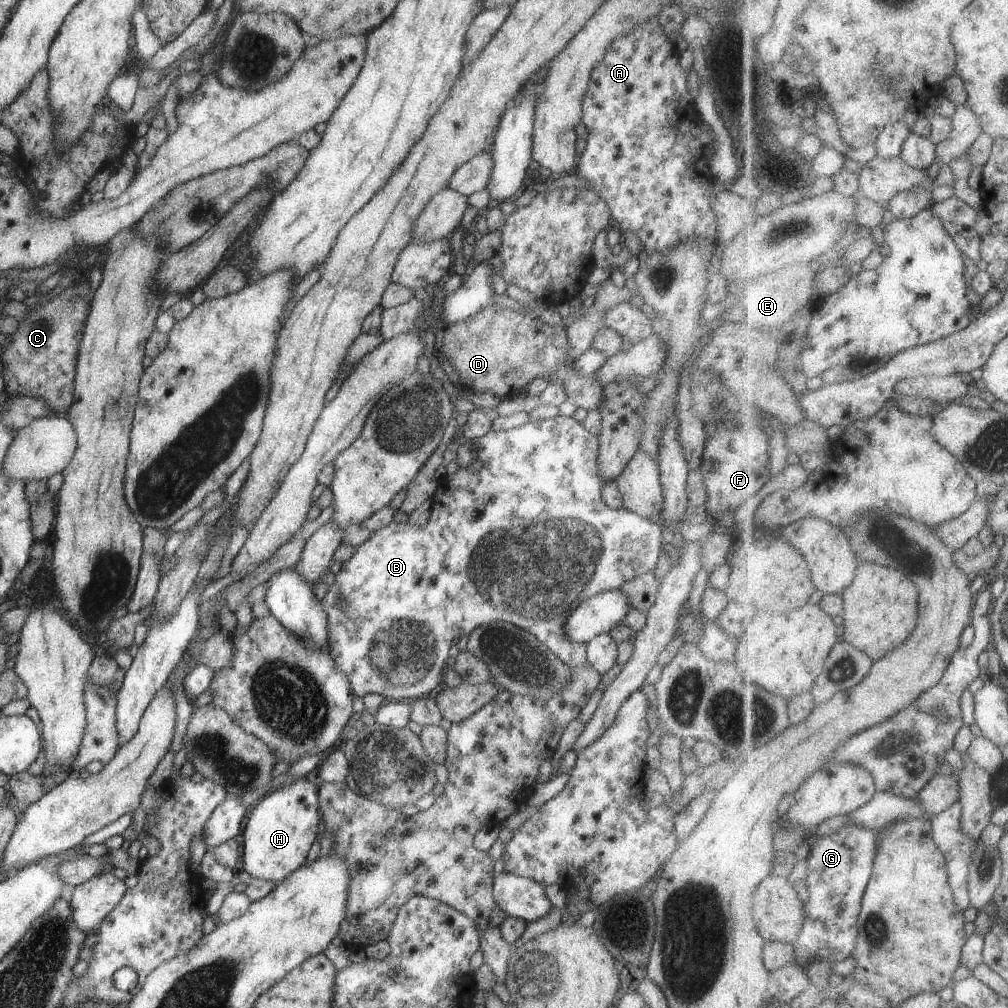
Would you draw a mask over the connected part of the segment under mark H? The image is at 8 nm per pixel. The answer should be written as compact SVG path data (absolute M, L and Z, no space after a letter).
M307 777L287 782L264 796L248 814L239 869L254 879L281 883L306 862L308 851L321 835L318 784Z

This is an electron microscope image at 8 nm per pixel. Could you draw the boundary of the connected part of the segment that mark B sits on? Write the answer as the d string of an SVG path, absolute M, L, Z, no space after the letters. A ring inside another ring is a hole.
M559 414L547 420L543 419L536 422L528 422L524 426L509 429L507 431L488 431L483 437L477 439L466 440L461 438L461 445L457 449L457 459L455 461L459 467L452 476L447 476L448 484L447 486L444 484L444 488L442 488L444 492L436 492L436 494L432 494L432 496L430 496L430 499L434 505L431 508L431 517L427 524L423 527L414 527L408 523L396 523L396 521L392 521L390 524L388 524L388 526L374 531L371 534L371 537L357 548L357 551L352 555L352 558L348 559L348 562L345 562L341 566L340 572L335 576L335 582L330 586L324 599L321 600L322 606L326 611L327 629L329 630L329 655L336 663L336 666L348 677L353 694L364 697L366 694L373 692L374 694L380 694L380 696L383 696L385 701L412 701L419 699L420 697L428 697L428 694L430 694L432 690L436 690L436 688L438 688L438 686L444 682L444 672L446 667L451 663L448 650L450 650L452 642L454 642L454 638L464 639L475 628L478 628L478 626L496 621L510 623L511 625L521 628L522 632L528 631L530 634L533 634L542 644L545 644L557 656L558 659L564 662L564 664L567 664L569 667L579 667L588 664L585 643L574 642L565 635L564 625L566 619L573 613L573 611L576 610L576 607L581 602L588 600L591 596L606 591L618 590L625 582L632 580L635 576L640 576L641 574L646 574L647 572L654 572L656 564L658 564L658 560L660 560L663 533L658 518L647 518L624 508L612 509L604 503L600 497L600 492L604 482L606 481L604 481L599 475L599 463L597 462L599 446L599 439L588 432L582 422L576 421L572 416L565 417L564 415ZM474 460L480 460L480 462L482 462L480 472L471 472L468 470L468 468L466 468L466 466L470 466Z

